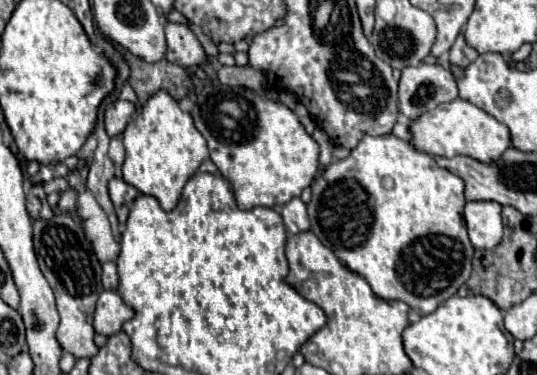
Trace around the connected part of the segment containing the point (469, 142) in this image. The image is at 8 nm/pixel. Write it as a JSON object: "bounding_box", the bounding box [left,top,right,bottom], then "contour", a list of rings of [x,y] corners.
{"bounding_box":[410,99,512,163],"contour":[[[464,99],[438,105],[434,111],[424,113],[416,121],[412,121],[410,131],[412,131],[410,143],[428,155],[442,155],[442,157],[468,155],[484,163],[496,161],[496,157],[502,157],[502,153],[512,145],[510,131],[504,123],[496,121],[492,115],[488,115],[486,111]]]}

